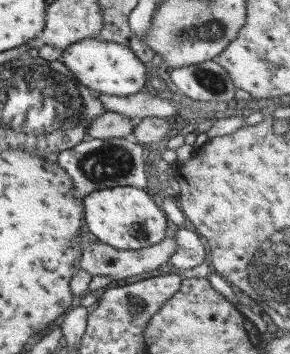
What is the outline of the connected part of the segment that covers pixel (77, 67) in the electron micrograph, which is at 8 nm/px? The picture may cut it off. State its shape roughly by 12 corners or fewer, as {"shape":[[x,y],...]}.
{"shape":[[97,37],[59,61],[94,94],[127,97],[149,77],[129,48]]}

